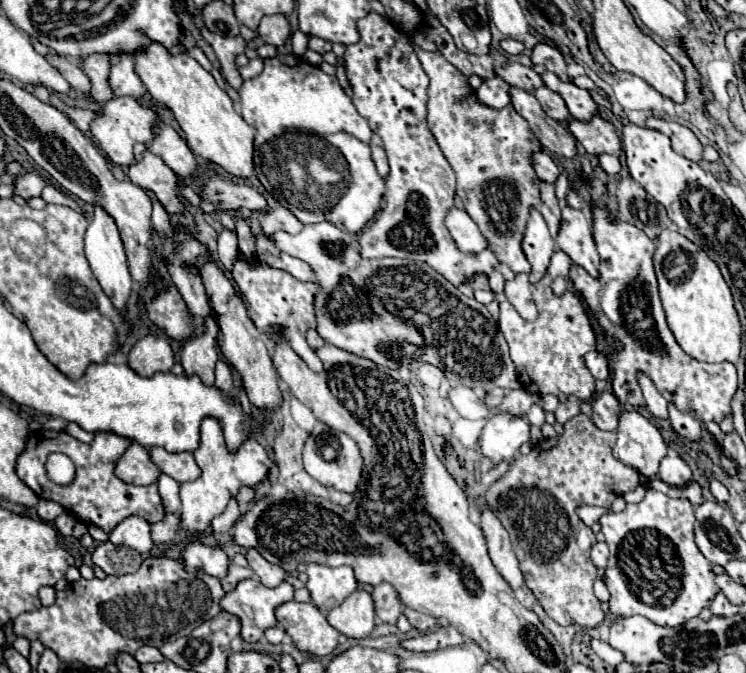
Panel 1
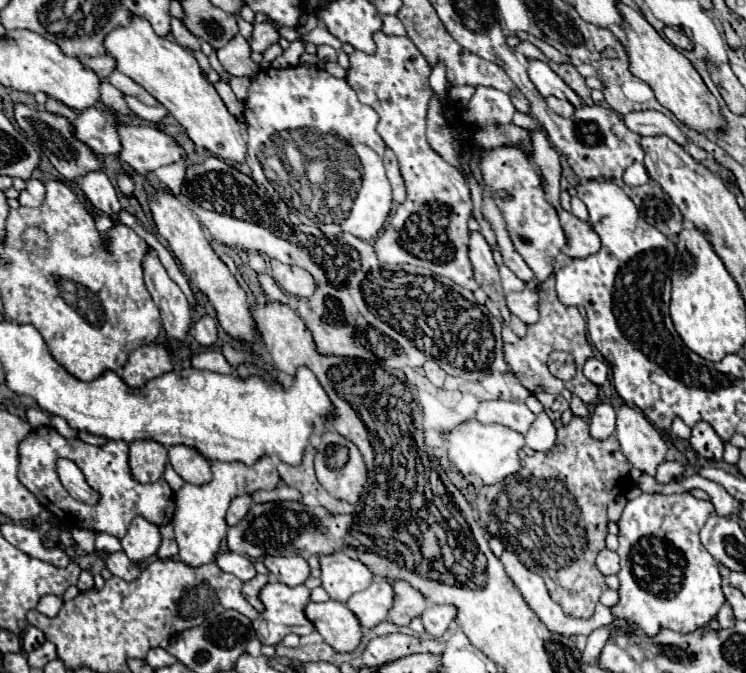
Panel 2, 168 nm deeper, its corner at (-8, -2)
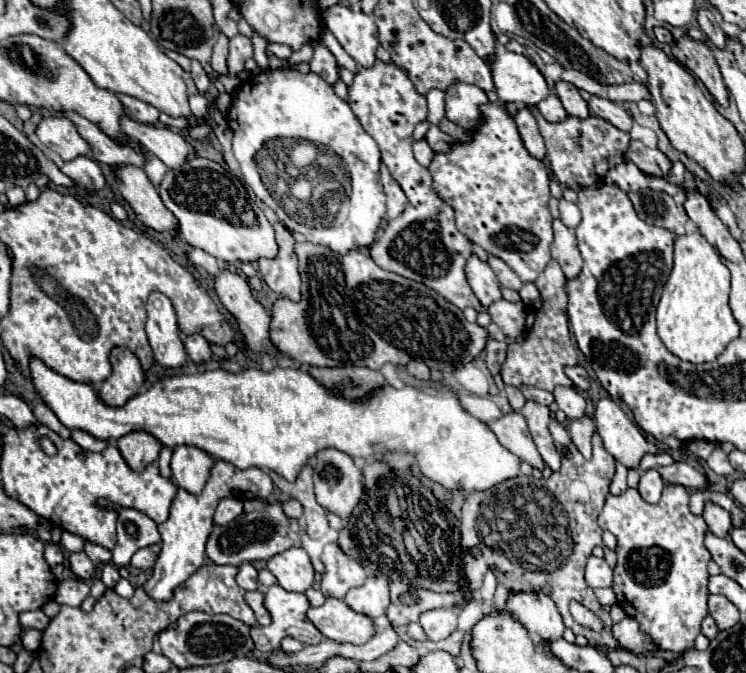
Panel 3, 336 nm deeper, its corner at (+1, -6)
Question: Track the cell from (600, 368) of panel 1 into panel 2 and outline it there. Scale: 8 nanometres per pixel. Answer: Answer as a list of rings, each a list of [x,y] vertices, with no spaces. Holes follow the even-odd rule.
[[[588,359],[584,365],[584,375],[594,383],[594,385],[604,385],[604,381],[608,379],[608,365],[604,361],[598,359]]]

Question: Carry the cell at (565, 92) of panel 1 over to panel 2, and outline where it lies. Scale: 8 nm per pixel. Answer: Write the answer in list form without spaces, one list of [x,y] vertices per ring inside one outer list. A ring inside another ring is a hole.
[[[530,59],[528,77],[542,97],[554,95],[558,99],[568,99],[574,107],[578,107],[578,95],[548,67],[548,63],[538,61],[538,59]]]

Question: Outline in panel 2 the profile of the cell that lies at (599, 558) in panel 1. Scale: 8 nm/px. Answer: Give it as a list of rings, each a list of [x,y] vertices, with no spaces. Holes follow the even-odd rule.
[[[602,549],[596,557],[596,565],[598,565],[602,575],[618,575],[618,571],[620,571],[618,561],[620,561],[618,553],[614,553],[610,549]]]

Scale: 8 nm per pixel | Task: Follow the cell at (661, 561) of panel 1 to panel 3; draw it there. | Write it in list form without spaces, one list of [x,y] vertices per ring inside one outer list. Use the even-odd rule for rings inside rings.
[[[665,485],[659,503],[647,503],[641,499],[637,489],[627,489],[623,495],[607,495],[605,507],[599,515],[601,529],[611,531],[617,537],[617,565],[613,569],[613,589],[623,601],[617,601],[639,625],[641,631],[659,647],[667,651],[687,651],[693,647],[695,637],[701,633],[701,621],[709,615],[707,611],[707,563],[711,561],[709,551],[703,545],[707,523],[689,511],[689,493],[679,485]]]

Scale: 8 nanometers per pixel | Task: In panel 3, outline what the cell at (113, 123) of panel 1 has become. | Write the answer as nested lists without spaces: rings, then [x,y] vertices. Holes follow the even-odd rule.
[[[49,115],[37,127],[37,137],[51,151],[61,155],[63,161],[71,161],[79,155],[91,155],[91,147],[87,141],[75,131],[75,123],[71,123],[63,115]]]

